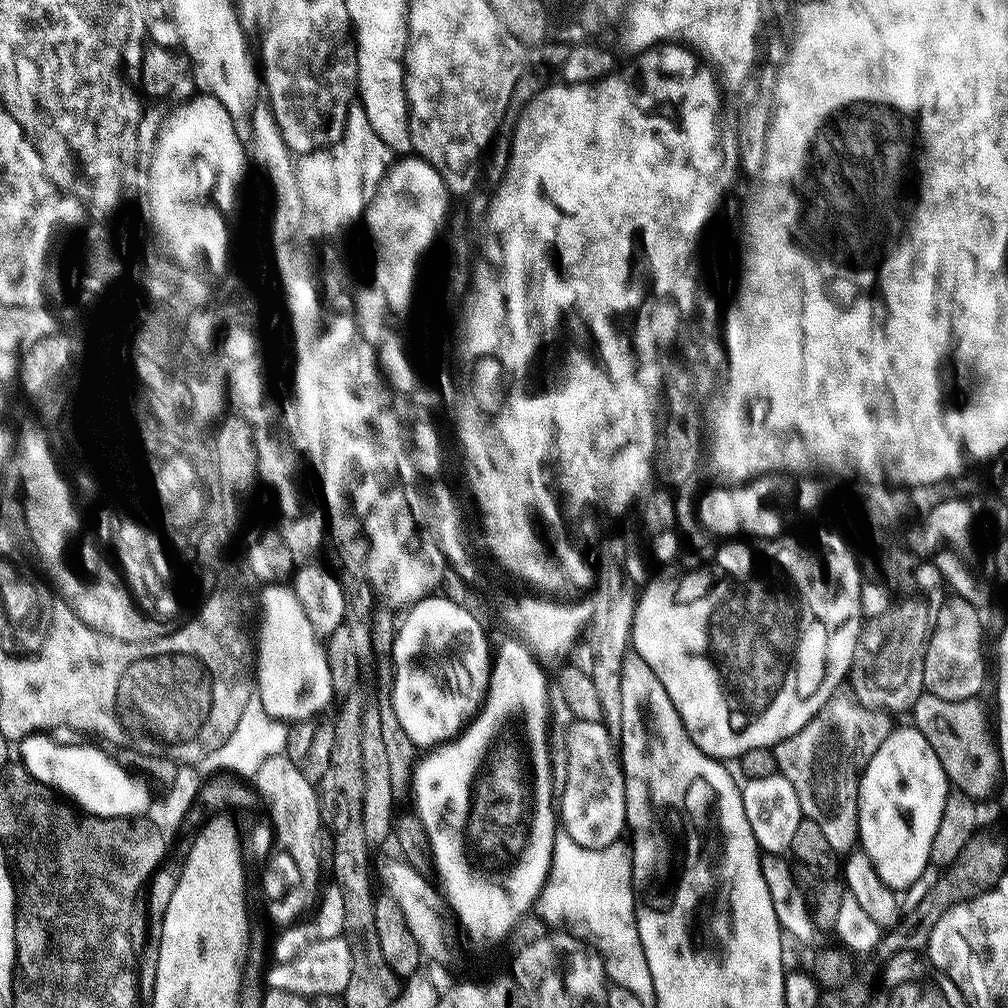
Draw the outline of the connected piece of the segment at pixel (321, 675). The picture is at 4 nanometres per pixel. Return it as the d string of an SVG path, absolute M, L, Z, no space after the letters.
M284 582L269 583L267 587L264 588L264 590L261 591L258 596L258 608L261 613L264 611L264 617L261 618L260 616L258 620L258 626L260 622L260 640L258 636L258 643L254 648L254 688L258 693L258 704L260 700L261 706L264 707L261 708L263 713L265 715L271 716L273 720L282 720L285 722L293 722L292 720L308 720L312 715L315 714L316 711L319 710L319 708L326 707L331 698L334 698L332 683L330 682L330 670L328 669L328 657L321 652L321 649L319 652L315 644L317 641L315 640L314 634L310 629L308 620L305 618L304 611L298 602L295 591L293 591L293 589Z

